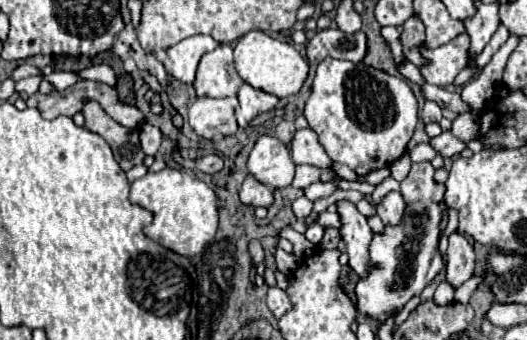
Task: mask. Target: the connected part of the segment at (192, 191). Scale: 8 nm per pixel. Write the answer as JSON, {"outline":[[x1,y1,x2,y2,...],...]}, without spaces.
{"outline":[[163,169,159,173,147,173,145,177,131,183,129,199,153,213,153,223,147,225,143,233,183,257,201,253,203,247,215,237,219,223,217,195,191,171]]}

